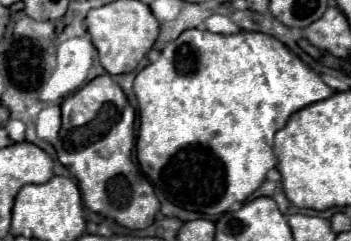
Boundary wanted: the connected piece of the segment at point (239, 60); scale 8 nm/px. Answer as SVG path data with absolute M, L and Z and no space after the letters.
M198 28L186 30L176 40L168 42L166 48L162 50L160 58L138 72L138 76L134 80L134 92L140 121L136 156L138 156L138 162L142 162L142 172L158 190L162 190L166 194L166 198L172 204L186 208L186 210L202 212L202 214L224 214L234 202L246 202L250 198L250 194L256 192L260 188L260 184L266 180L266 172L276 166L276 156L274 156L274 148L272 148L272 134L276 134L294 112L302 110L304 106L308 106L312 102L326 100L334 94L334 90L322 82L319 74L314 72L312 68L308 68L296 54L292 54L278 38L274 38L270 34L242 30L238 34L224 36L224 34L214 34L214 32L198 30Z

